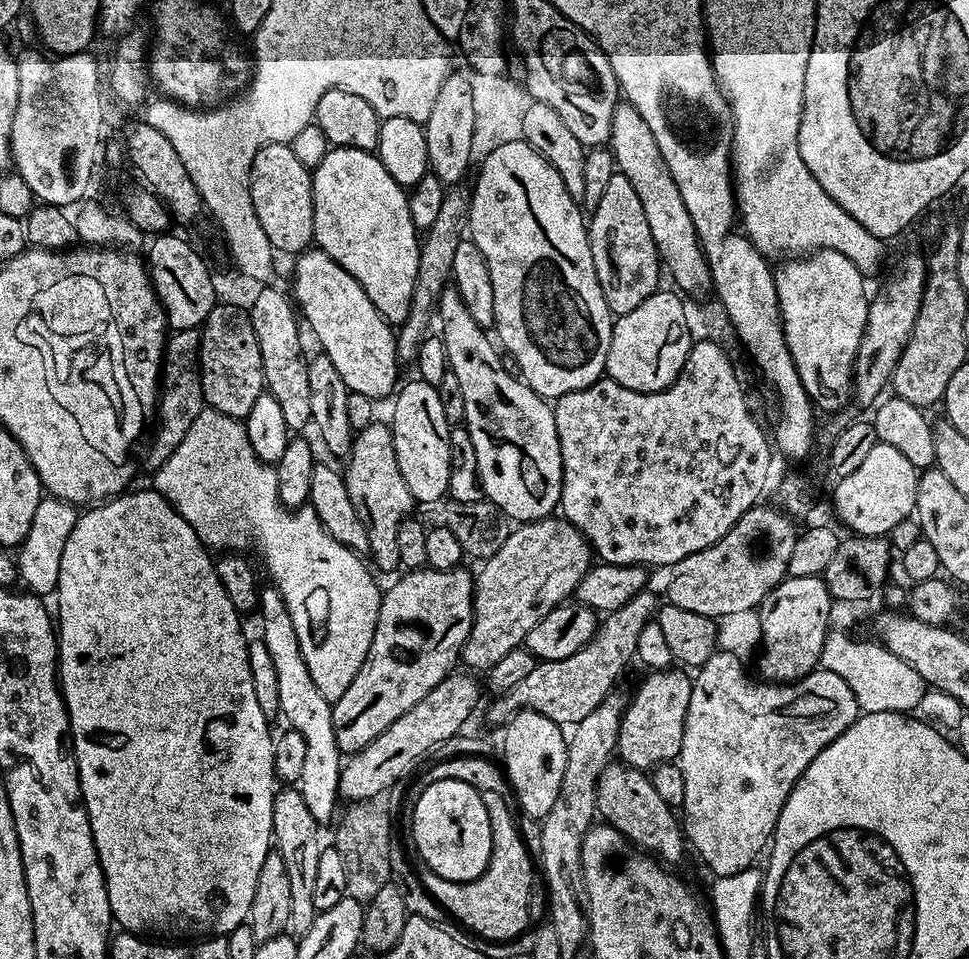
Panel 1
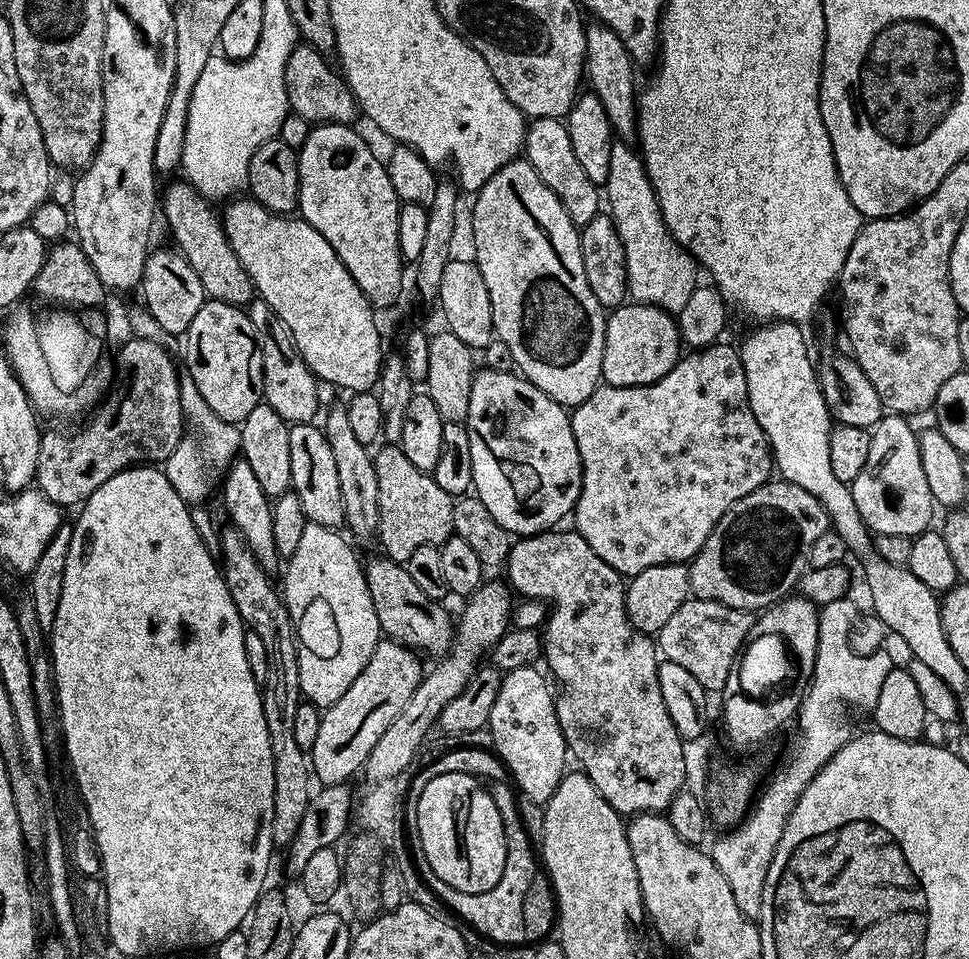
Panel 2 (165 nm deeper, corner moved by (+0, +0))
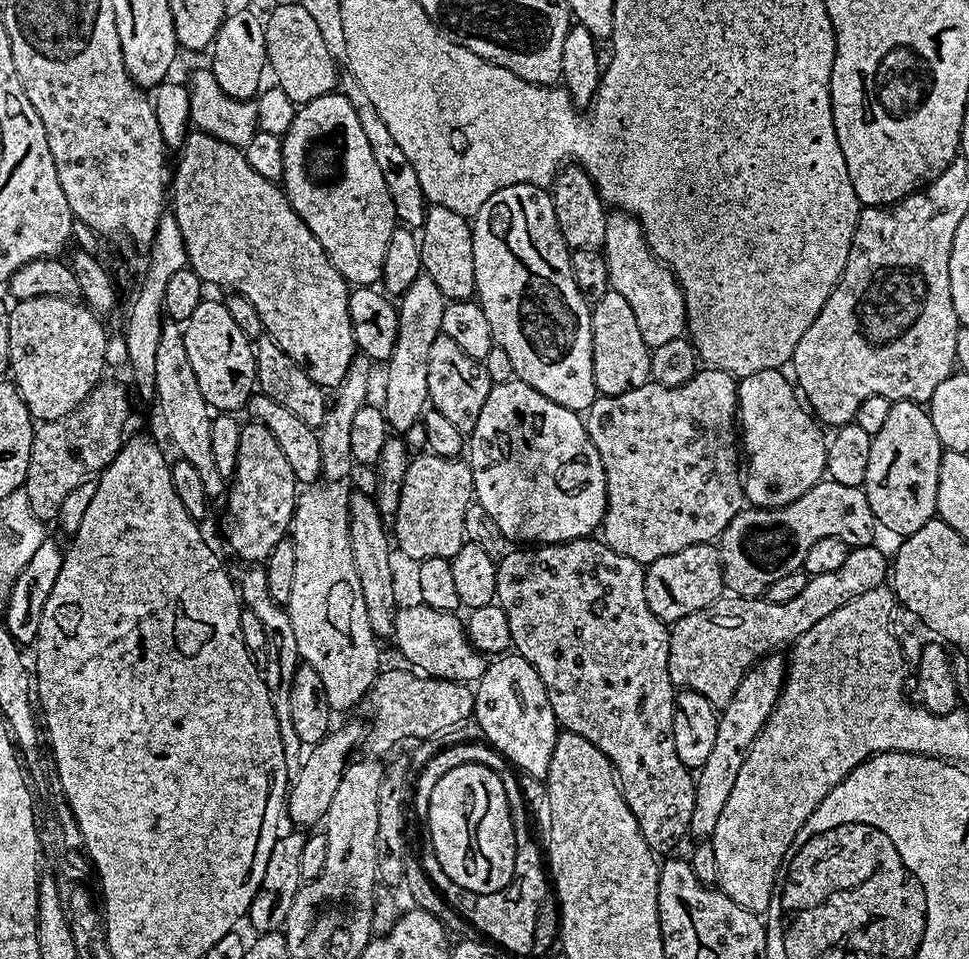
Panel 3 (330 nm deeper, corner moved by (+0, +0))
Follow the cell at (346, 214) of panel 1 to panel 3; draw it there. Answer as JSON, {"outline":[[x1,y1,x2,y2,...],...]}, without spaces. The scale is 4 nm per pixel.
{"outline":[[339,91,326,94,322,98,314,98,310,102,299,105,296,110,294,122,290,122,290,130,282,137,284,142,284,157,286,158,286,170,282,187,292,208,306,222,306,226,318,238,322,250,326,250,328,261,334,265,352,286,372,286,383,277,384,259,386,258,386,242,390,242,390,234,398,226,394,202,390,202,390,190,386,190,386,181,382,178,382,170,378,170,378,162,374,162,374,153,370,150,370,142,366,142,366,133,358,122,358,114,354,106]]}

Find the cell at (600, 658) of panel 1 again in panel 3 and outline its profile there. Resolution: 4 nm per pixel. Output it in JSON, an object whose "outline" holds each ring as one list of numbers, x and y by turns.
{"outline":[[715,543,695,544,686,546,686,550,678,550,678,554,658,558,647,565,644,585,646,606,650,606,652,613,665,622,681,620,686,614,694,614,694,610,710,606,725,591,719,547]]}

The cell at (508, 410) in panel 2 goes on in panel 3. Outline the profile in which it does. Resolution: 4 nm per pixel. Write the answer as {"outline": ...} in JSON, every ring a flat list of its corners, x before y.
{"outline":[[515,378,506,381,505,384,493,383,490,398,486,398,486,403,482,406,482,415,478,417,478,426,474,426,470,439,467,441,466,452,472,466,472,491,475,503,480,504,482,510,488,511,490,518,494,518,494,522,498,522,498,530,502,530,502,534,506,534,508,541,523,542,528,546,561,544,567,540,591,537,595,533,592,531,595,528,597,531,603,525,604,511,608,505,606,470,602,470,602,458,598,458,598,450,594,450,594,442,590,442,588,431,584,429,581,413,566,410,566,406,558,406,558,402,546,398,523,380]]}

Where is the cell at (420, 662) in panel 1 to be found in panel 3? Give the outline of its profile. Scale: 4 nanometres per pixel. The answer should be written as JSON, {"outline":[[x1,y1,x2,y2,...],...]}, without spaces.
{"outline":[[344,724,341,728,340,725,333,727,325,740,311,745,309,752,312,753,303,757,300,773,291,781,286,797,286,816,296,823,293,825,319,825,323,821,324,815,330,810,330,801,338,790,338,782,342,782,342,773,350,763,353,755,351,752,355,750,359,740,361,743,362,728,356,724]]}

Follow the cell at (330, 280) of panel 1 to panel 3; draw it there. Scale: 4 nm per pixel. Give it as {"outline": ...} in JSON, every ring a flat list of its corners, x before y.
{"outline":[[189,131,188,139,184,147,179,149,178,156,180,156,180,161,176,164,176,173,173,176,171,173,170,176,170,208,182,230,182,238,186,238,188,263,192,271,205,285,221,284,222,287,228,288,224,290,235,290,250,302,254,302,254,310,258,310,258,318,262,318,265,333,272,336,274,342,278,342,278,346,282,346,282,350,286,350,286,354,290,354,290,358,294,358,294,362,298,362,298,366,302,366,302,370,306,370,306,374,310,374,310,378,314,378,314,382,318,382,321,388,325,390,339,388,350,370,352,360,358,354,348,305,350,285,340,271,328,261,326,250,322,250,318,238,314,238,306,222,302,222,300,215,293,210,291,202,284,194,283,187,279,183,262,178,262,174,258,174,258,170,254,170,254,166,246,162,243,151,237,145,222,142,211,136,209,132]]}

